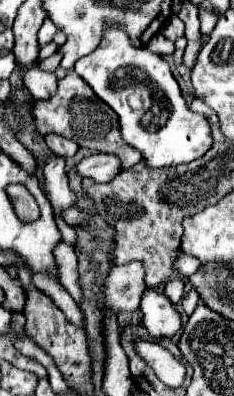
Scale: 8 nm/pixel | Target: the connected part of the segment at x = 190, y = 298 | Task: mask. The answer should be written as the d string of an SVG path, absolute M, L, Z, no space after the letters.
M189 290L187 294L185 294L185 298L183 298L183 310L185 310L185 314L191 314L193 310L195 310L195 306L197 306L197 302L199 302L201 298L199 298L199 292L197 290Z

